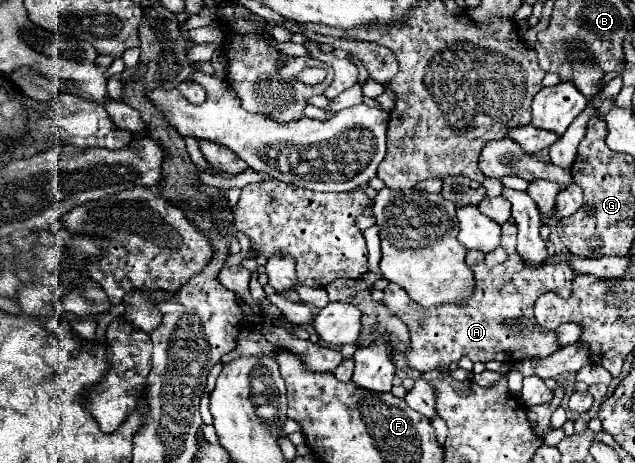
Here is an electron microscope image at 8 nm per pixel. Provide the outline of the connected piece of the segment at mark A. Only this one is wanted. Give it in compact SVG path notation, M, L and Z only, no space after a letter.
M506 222L502 226L502 246L508 252L508 258L506 258L506 262L502 262L498 266L488 268L486 262L484 262L482 252L470 250L466 254L466 264L474 272L474 292L472 292L470 298L466 298L458 304L440 304L440 306L434 306L434 308L422 308L422 306L414 304L410 300L410 296L406 296L406 292L402 292L402 288L398 288L398 284L388 284L388 288L384 290L384 298L380 302L394 316L398 316L410 330L410 350L406 352L406 362L412 370L430 372L440 364L448 366L452 362L458 362L462 356L468 356L472 362L488 362L488 360L520 362L524 358L546 358L546 356L554 354L556 350L560 350L556 332L544 330L536 324L536 320L534 320L534 302L544 292L556 292L562 298L570 298L574 272L565 262L545 264L540 268L534 268L534 270L530 266L526 266L522 256L516 252L516 232L518 230L516 230L514 222Z

